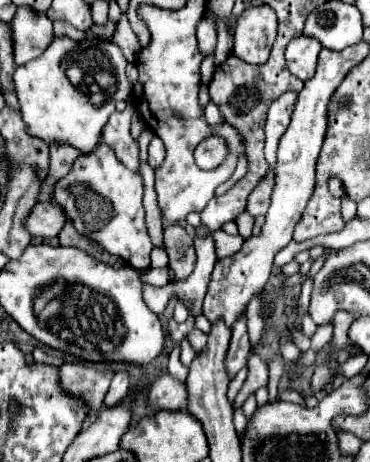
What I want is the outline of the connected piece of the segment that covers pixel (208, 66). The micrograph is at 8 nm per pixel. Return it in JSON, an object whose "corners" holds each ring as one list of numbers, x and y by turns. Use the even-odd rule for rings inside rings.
{"corners":[[214,53,204,58,200,67,201,80,200,85,209,84,216,66,214,64]]}

